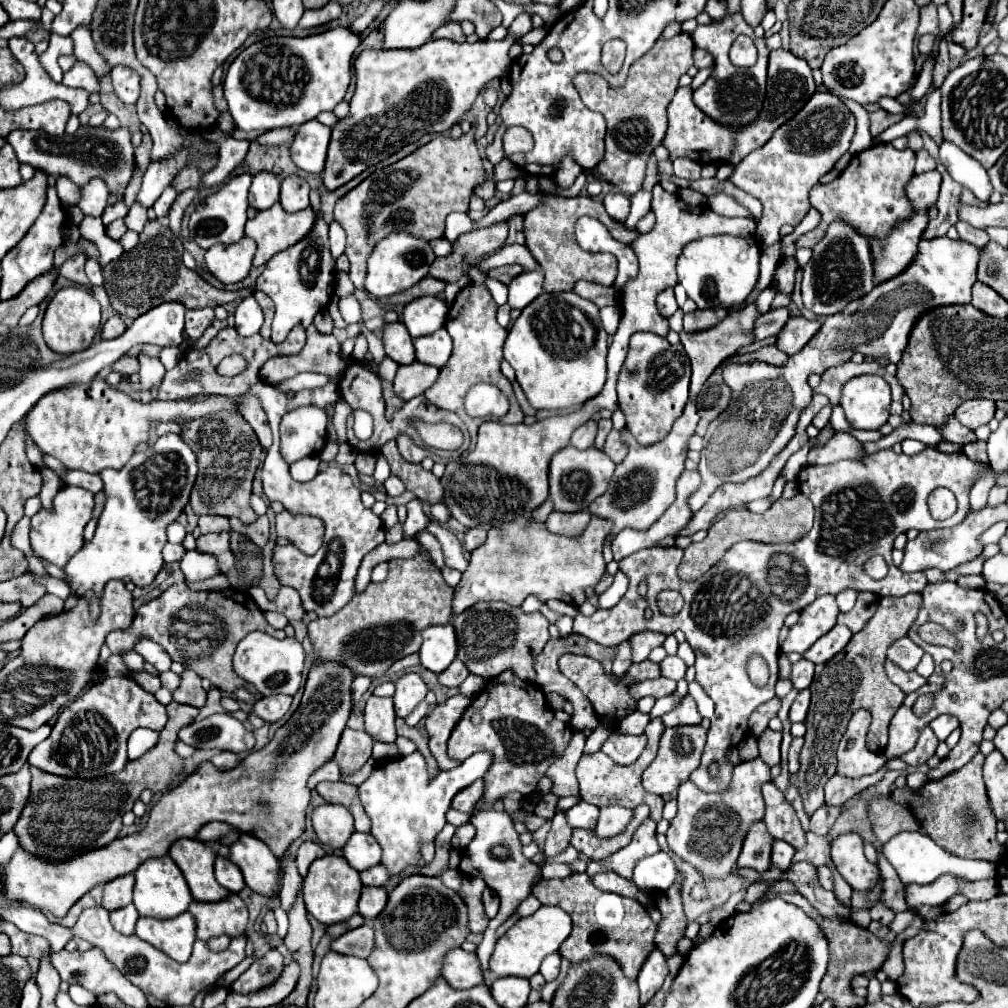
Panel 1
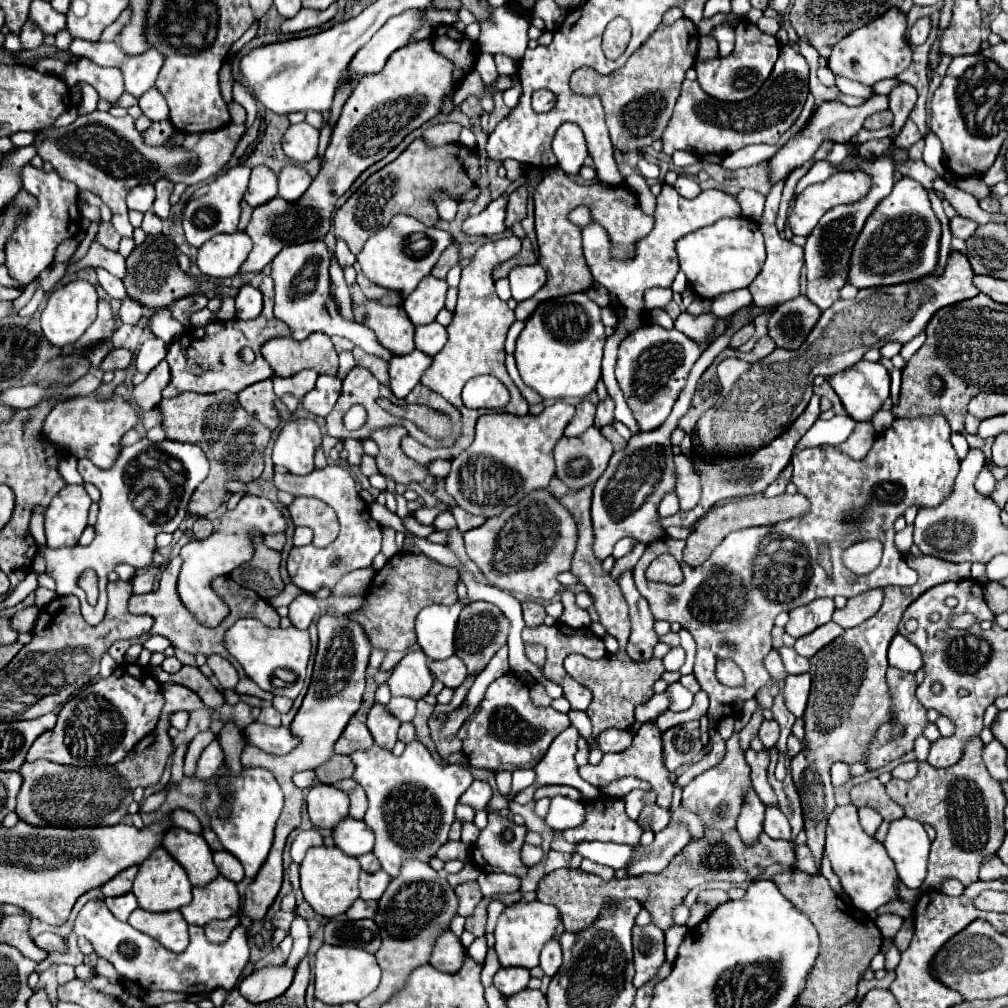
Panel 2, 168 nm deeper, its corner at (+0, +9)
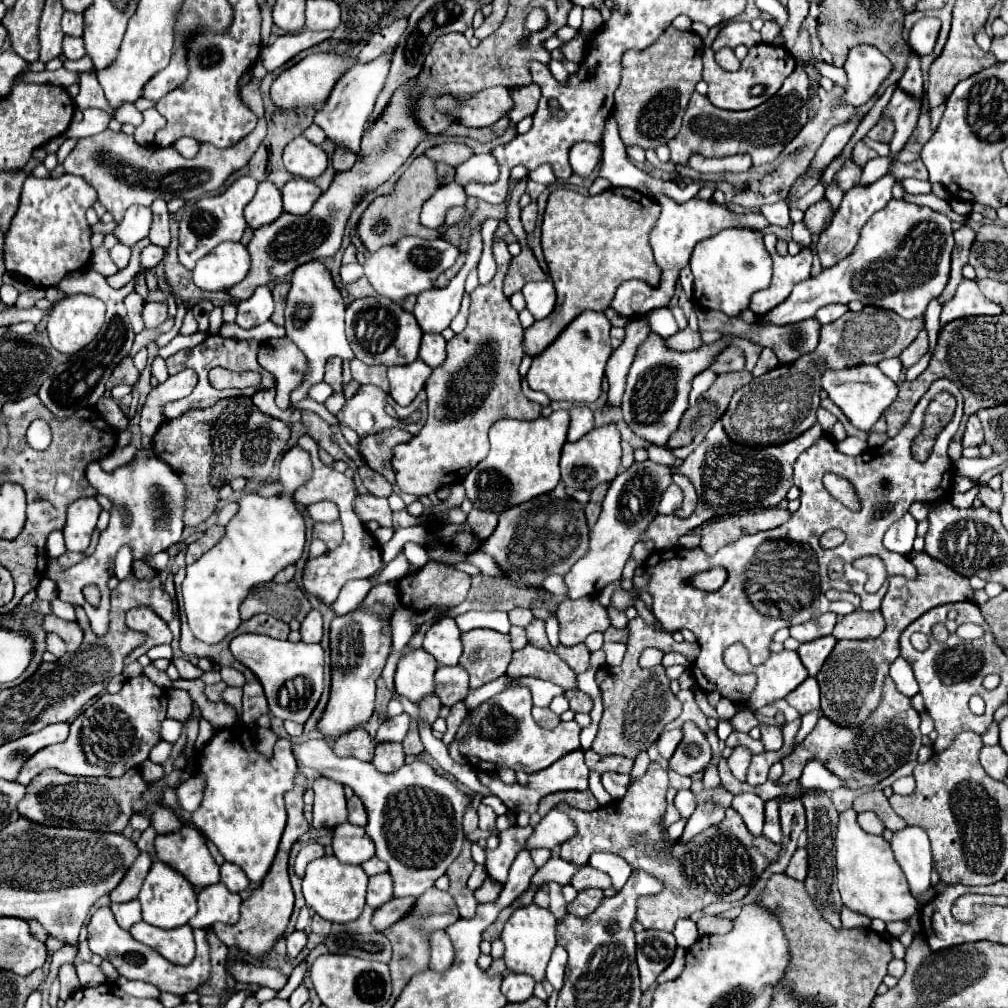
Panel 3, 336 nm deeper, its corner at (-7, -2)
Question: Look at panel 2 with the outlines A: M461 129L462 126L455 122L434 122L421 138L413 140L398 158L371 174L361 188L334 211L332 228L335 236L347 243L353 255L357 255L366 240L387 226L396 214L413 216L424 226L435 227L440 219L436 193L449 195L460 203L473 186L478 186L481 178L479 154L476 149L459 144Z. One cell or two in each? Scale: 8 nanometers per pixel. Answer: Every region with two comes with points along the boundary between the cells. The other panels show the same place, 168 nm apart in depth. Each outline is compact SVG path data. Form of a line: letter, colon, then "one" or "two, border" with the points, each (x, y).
A: two, border (421, 137), (431, 145), (458, 143)

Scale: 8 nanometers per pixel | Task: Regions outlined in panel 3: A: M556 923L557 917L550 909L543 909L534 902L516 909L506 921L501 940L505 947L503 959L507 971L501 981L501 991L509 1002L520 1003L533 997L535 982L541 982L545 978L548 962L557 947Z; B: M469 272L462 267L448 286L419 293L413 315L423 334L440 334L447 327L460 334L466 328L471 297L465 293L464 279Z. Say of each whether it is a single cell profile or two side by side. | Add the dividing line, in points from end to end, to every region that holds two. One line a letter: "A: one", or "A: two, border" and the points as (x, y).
A: two, border (507, 971), (528, 974), (535, 981)
B: two, border (465, 293), (461, 298), (457, 313), (450, 321), (449, 326)

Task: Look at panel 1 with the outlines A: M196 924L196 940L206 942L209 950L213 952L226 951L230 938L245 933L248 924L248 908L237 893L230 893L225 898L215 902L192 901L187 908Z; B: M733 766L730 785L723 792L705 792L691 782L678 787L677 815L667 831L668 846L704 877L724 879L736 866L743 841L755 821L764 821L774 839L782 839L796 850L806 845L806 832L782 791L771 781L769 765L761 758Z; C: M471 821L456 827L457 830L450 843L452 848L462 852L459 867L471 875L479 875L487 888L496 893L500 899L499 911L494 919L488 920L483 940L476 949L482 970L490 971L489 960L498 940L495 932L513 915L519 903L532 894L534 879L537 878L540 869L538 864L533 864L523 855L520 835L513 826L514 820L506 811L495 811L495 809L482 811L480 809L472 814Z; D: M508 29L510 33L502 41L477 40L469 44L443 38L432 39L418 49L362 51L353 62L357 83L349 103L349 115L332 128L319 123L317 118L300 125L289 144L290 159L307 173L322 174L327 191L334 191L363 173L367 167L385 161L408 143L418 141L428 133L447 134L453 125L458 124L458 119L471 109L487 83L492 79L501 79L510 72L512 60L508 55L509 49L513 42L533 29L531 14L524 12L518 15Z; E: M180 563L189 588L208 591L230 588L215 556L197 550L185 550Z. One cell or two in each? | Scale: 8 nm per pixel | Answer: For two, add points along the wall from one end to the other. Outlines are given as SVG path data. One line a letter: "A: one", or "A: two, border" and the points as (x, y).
A: two, border (230, 937), (224, 933), (205, 941)
B: two, border (770, 780), (765, 781), (760, 787), (761, 798), (764, 801), (762, 819)
C: two, border (472, 822), (475, 834), (462, 852)
D: two, border (332, 128), (327, 151), (322, 173)
E: two, border (221, 574), (219, 573), (203, 581), (188, 584)

